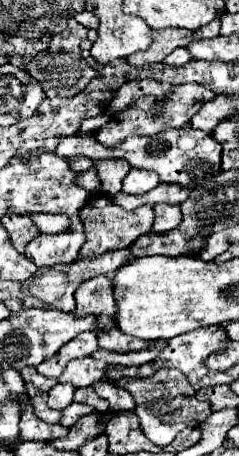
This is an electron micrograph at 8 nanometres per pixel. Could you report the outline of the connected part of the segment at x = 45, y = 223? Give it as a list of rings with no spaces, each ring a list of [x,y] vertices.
[[[35,213],[35,215],[27,215],[31,217],[31,221],[35,221],[35,227],[41,231],[41,233],[59,233],[59,231],[65,231],[69,229],[69,219],[67,215],[49,215],[49,213]]]

